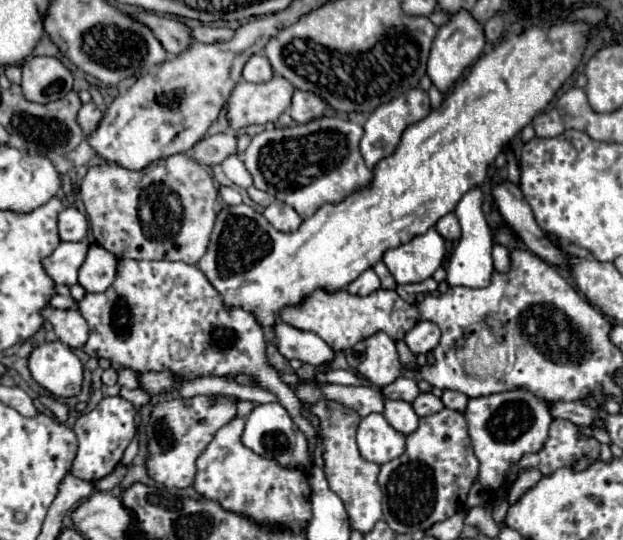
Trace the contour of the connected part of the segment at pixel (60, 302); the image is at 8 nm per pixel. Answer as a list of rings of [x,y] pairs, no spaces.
[[[56,295],[56,297],[50,301],[50,305],[56,307],[56,309],[76,309],[76,307],[78,307],[78,303],[76,303],[70,295],[68,295],[68,297]]]

